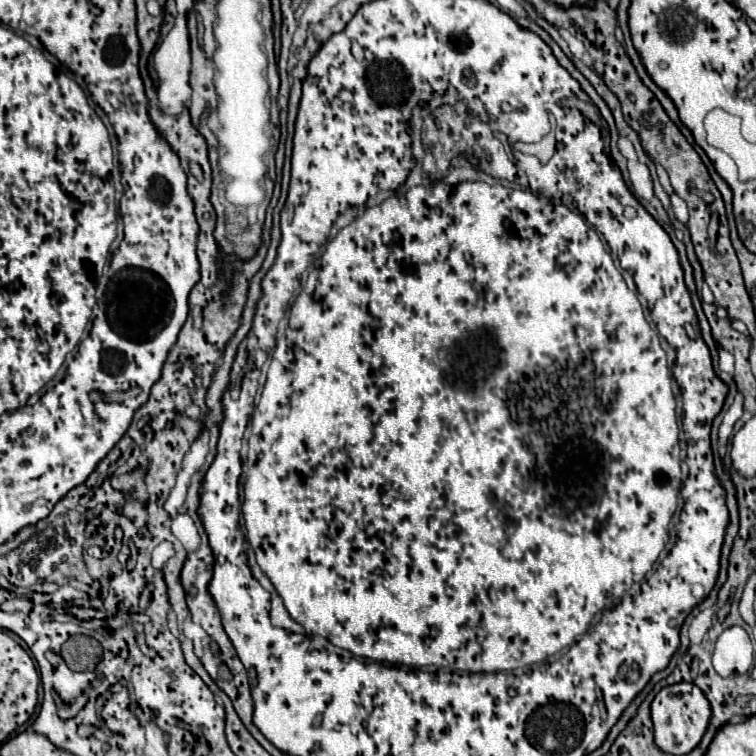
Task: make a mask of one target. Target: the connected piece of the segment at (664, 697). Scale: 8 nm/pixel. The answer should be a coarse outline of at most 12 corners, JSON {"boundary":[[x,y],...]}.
{"boundary":[[694,683],[652,701],[654,741],[686,755],[702,741],[712,709]]}

